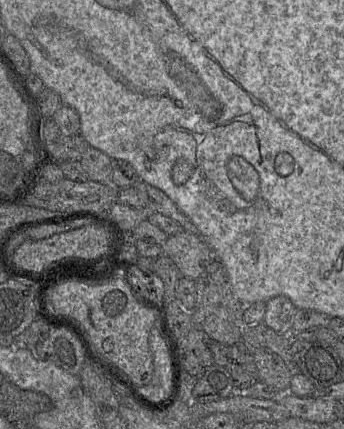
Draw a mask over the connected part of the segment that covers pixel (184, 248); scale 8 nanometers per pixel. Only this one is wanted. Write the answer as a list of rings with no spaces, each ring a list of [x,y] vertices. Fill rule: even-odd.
[[[181,230],[168,236],[161,246],[164,255],[176,265],[181,277],[196,280],[211,263],[214,254],[199,234]]]

